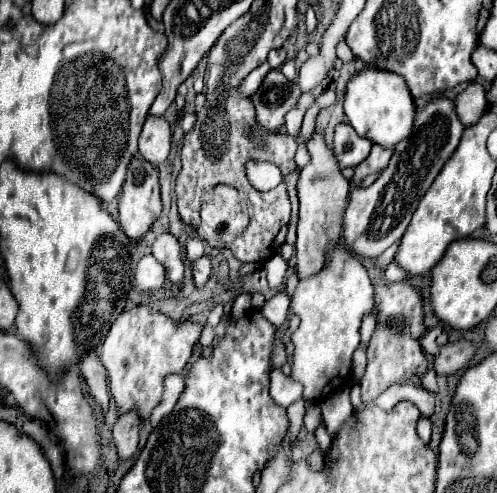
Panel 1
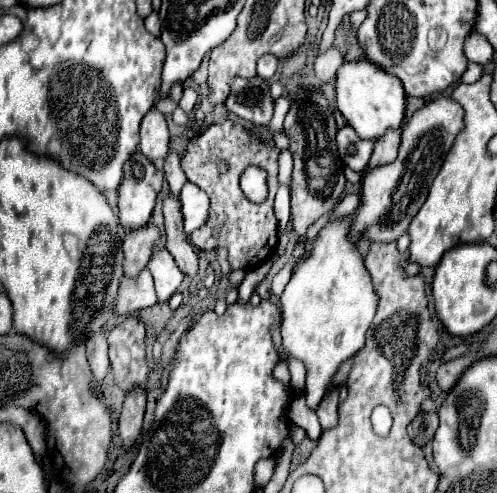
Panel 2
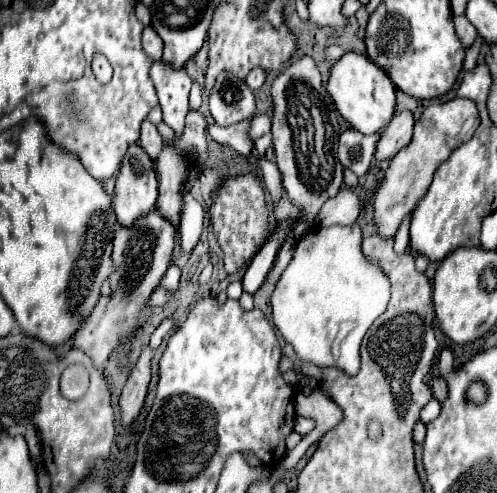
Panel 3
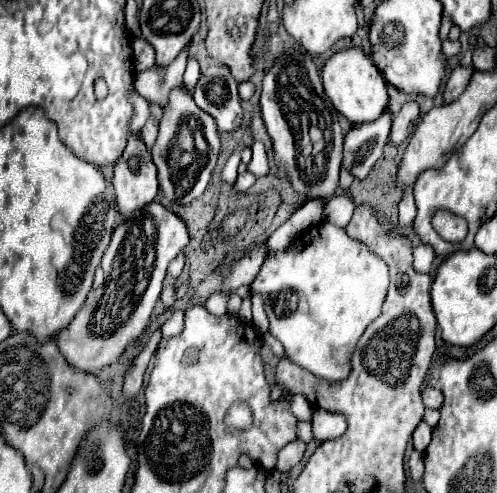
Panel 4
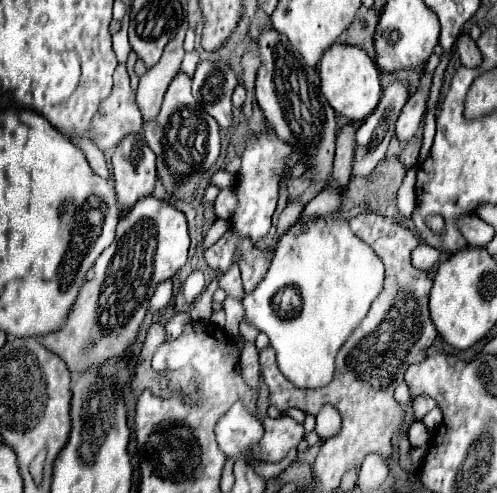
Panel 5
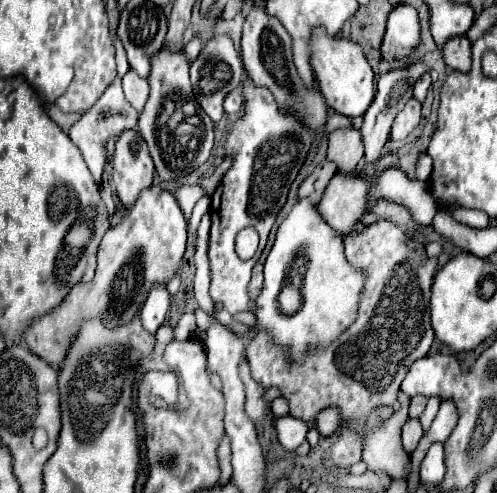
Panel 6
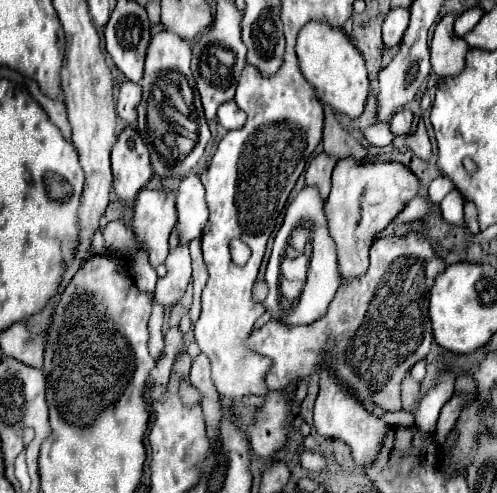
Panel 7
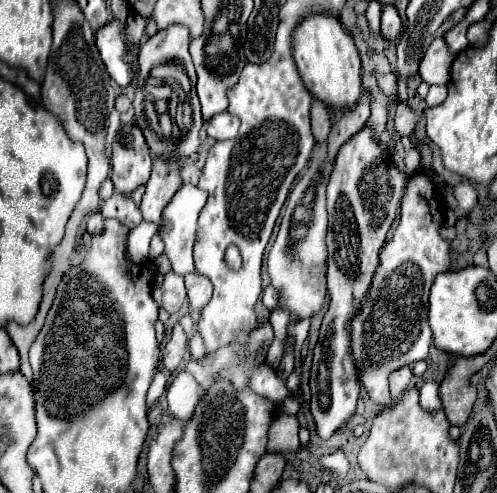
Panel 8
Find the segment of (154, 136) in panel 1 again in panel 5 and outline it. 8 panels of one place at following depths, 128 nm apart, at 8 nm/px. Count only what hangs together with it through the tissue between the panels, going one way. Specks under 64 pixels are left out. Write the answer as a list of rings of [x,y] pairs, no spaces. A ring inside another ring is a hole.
[[[184,16],[184,22],[182,22],[180,30],[176,32],[176,38],[172,38],[166,44],[162,60],[140,78],[140,86],[136,90],[136,100],[138,100],[140,112],[146,120],[152,120],[160,112],[164,92],[166,92],[172,76],[180,70],[180,62],[184,58],[182,42],[184,42],[186,30],[188,30],[188,18]]]

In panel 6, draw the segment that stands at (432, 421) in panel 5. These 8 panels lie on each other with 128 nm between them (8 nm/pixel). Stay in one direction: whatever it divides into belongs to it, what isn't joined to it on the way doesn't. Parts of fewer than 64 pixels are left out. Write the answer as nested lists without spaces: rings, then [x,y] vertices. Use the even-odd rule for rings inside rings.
[[[428,398],[428,404],[426,404],[426,408],[424,408],[424,412],[422,412],[422,416],[420,416],[420,424],[422,424],[422,428],[424,428],[424,432],[428,432],[430,430],[430,426],[432,426],[432,420],[434,420],[434,416],[436,416],[436,412],[438,412],[438,406],[440,406],[440,398]]]

